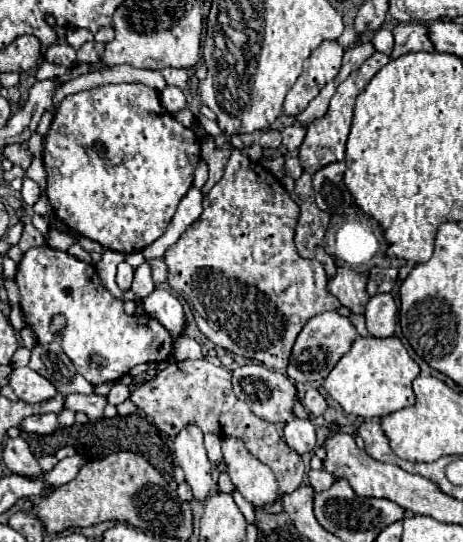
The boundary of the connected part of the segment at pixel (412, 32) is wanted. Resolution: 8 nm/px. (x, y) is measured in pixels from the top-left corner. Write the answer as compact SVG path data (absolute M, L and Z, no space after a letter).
M399 23L393 29L393 37L395 37L395 49L391 53L393 59L411 51L429 51L429 53L435 51L425 23Z

